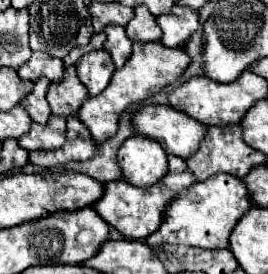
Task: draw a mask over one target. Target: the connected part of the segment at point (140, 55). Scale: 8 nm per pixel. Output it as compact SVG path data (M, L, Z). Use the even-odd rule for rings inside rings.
M133 43L131 59L121 69L115 69L111 83L95 97L87 97L83 101L83 107L77 111L77 119L85 123L95 143L103 143L103 139L109 139L117 131L117 123L121 117L121 111L125 111L129 105L139 103L155 93L159 93L165 85L179 79L179 75L187 69L189 57L181 47L169 49L159 43Z

